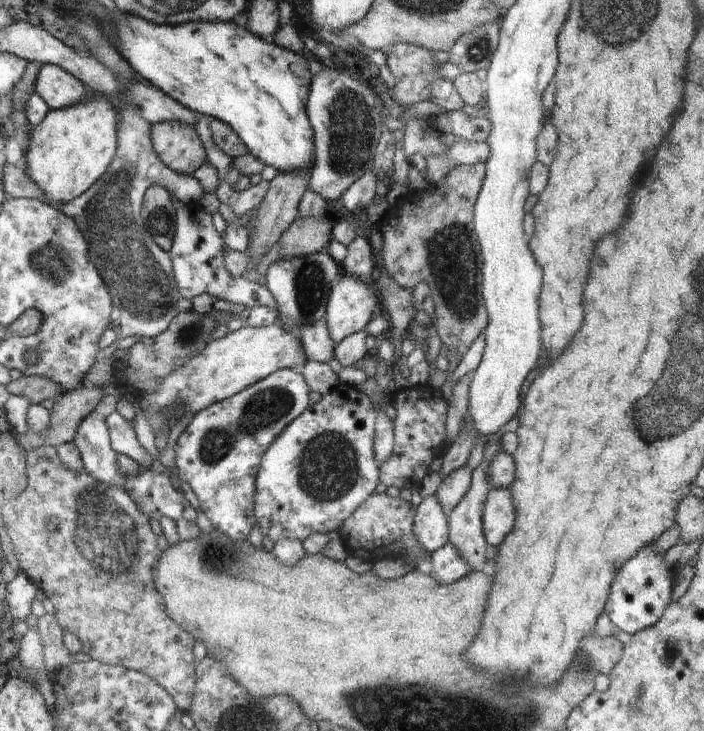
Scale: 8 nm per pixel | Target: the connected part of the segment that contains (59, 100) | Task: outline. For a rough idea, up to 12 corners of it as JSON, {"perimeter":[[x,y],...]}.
{"perimeter":[[41,66],[35,92],[49,110],[80,104],[89,90],[61,66]]}

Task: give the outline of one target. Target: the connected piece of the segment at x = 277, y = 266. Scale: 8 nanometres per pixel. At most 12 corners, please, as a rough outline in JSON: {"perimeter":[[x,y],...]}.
{"perimeter":[[327,251],[277,258],[265,286],[278,324],[324,321],[344,274]]}

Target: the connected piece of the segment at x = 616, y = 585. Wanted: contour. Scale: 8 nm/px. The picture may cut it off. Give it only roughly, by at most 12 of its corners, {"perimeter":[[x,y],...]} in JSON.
{"perimeter":[[651,543],[620,566],[603,611],[616,631],[654,626],[673,571]]}

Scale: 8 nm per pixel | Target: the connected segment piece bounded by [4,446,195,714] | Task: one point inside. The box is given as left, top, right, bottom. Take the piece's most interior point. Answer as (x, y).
(87, 546)

